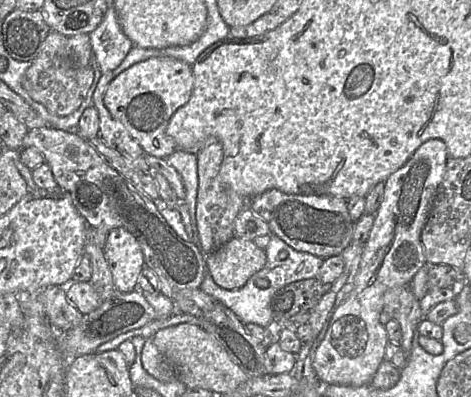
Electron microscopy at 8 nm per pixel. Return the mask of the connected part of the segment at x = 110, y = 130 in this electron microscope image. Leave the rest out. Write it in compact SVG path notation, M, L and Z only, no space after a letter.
M119 66L114 71L102 74L93 94L93 104L98 110L100 129L99 136L113 149L119 151L134 167L150 172L144 154L145 151L126 127L112 114L104 103L104 95L110 82L119 74Z

